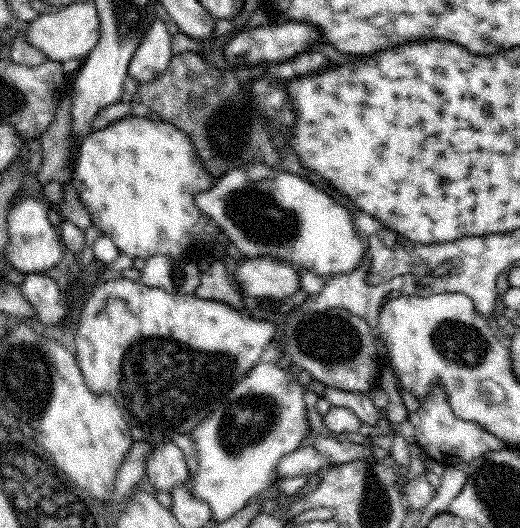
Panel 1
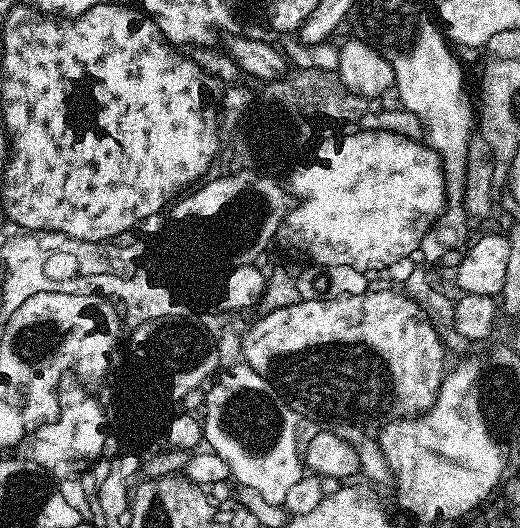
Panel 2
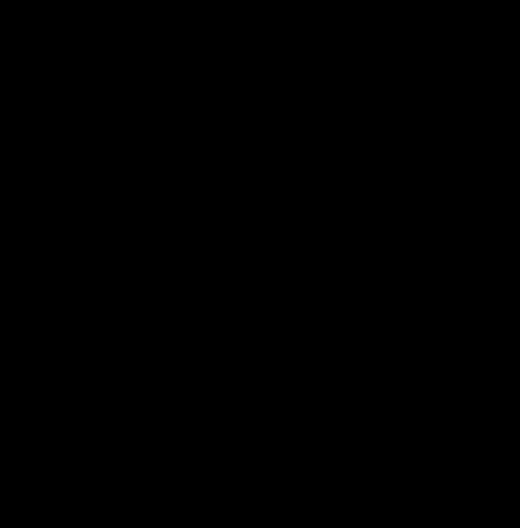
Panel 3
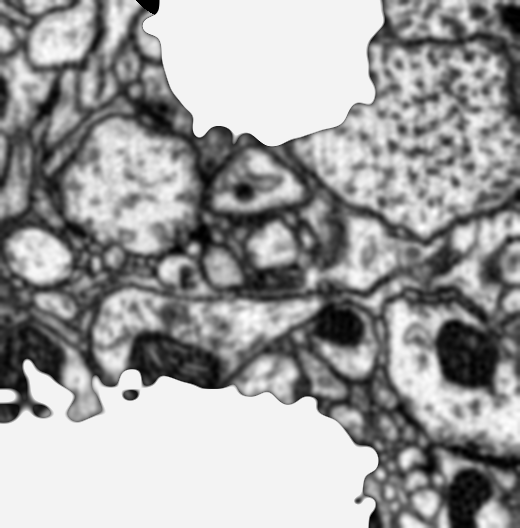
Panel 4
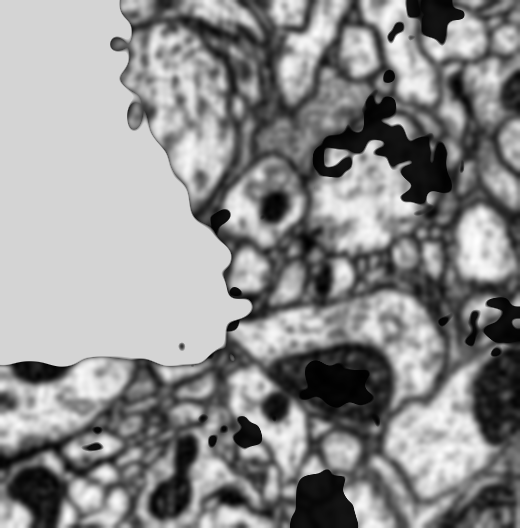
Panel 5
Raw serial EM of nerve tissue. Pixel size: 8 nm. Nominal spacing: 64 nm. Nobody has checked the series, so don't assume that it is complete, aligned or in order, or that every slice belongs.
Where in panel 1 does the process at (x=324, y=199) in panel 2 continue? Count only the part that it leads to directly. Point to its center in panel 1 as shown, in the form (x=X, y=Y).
(x=134, y=179)

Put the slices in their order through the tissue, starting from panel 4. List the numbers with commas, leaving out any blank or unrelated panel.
4, 5, 1, 2

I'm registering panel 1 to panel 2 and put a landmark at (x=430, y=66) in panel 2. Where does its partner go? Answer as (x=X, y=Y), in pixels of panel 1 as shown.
(x=99, y=73)

